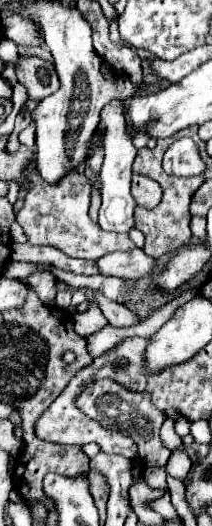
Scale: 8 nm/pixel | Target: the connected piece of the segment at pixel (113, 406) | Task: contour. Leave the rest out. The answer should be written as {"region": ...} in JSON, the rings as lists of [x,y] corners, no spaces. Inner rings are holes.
{"region":[[[101,379],[101,381],[89,383],[83,389],[81,397],[77,399],[77,405],[87,417],[95,419],[105,429],[123,433],[127,437],[133,435],[133,441],[139,445],[139,453],[145,453],[145,465],[165,467],[165,461],[169,459],[169,453],[171,453],[169,449],[163,447],[163,443],[159,439],[159,427],[165,419],[165,413],[157,413],[157,409],[153,409],[153,405],[149,401],[149,395],[133,393],[133,391],[127,391],[125,387],[117,385],[115,381]]]}

